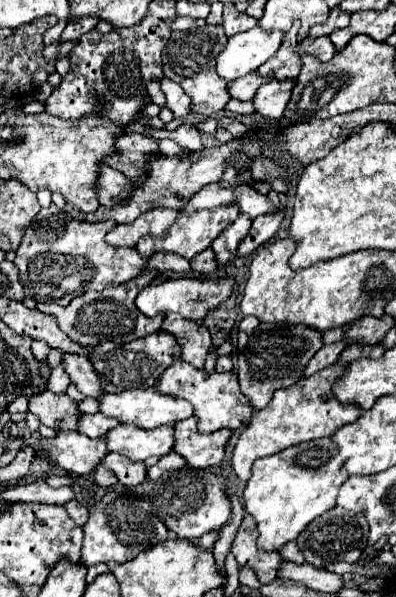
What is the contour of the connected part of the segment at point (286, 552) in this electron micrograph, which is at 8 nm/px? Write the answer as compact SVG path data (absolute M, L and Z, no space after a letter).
M291 541L287 544L288 545L285 545L283 548L279 550L283 559L296 564L303 564L303 562L305 562L305 559L303 554L301 554L301 550L299 550L299 547L295 545L297 543L295 541Z

